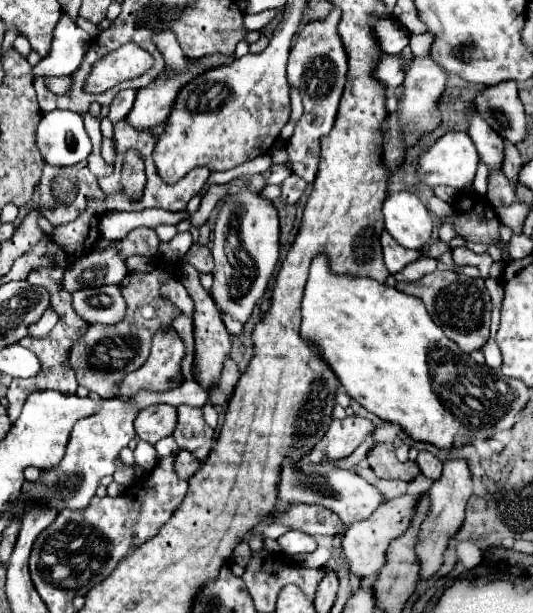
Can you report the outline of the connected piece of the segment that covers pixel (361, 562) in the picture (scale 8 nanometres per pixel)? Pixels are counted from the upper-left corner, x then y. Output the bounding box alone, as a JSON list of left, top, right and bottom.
[340,495,418,579]

